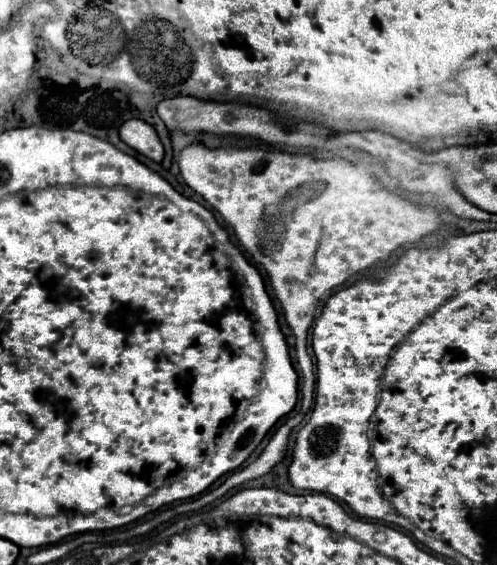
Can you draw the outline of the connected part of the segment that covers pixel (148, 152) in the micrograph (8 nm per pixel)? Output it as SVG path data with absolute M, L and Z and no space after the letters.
M127 120L119 128L119 136L129 148L137 150L139 154L147 156L149 160L153 160L153 162L163 160L163 146L151 124L143 122L143 120Z

